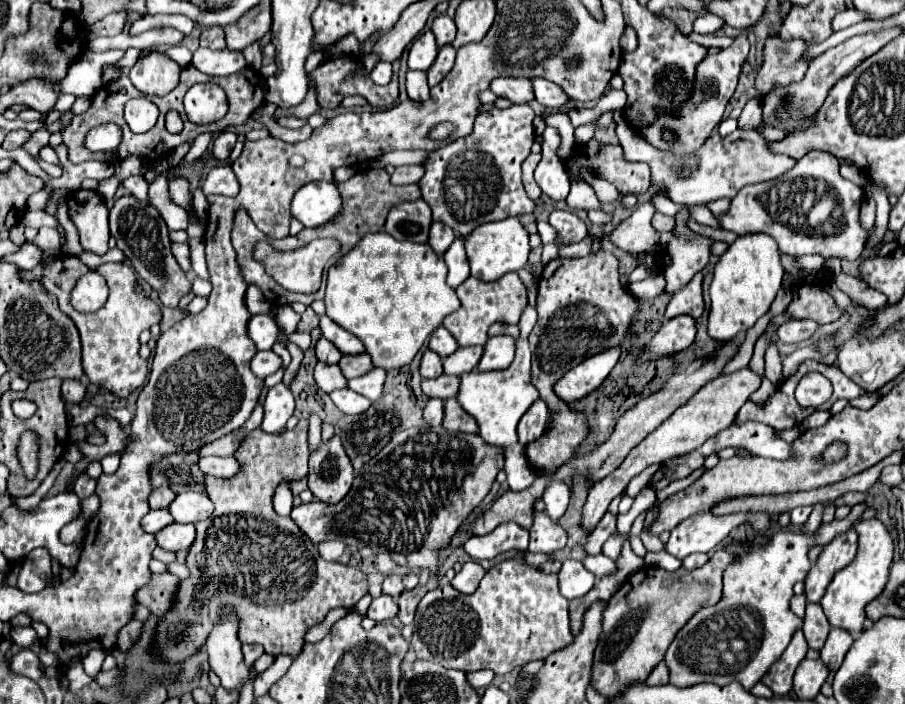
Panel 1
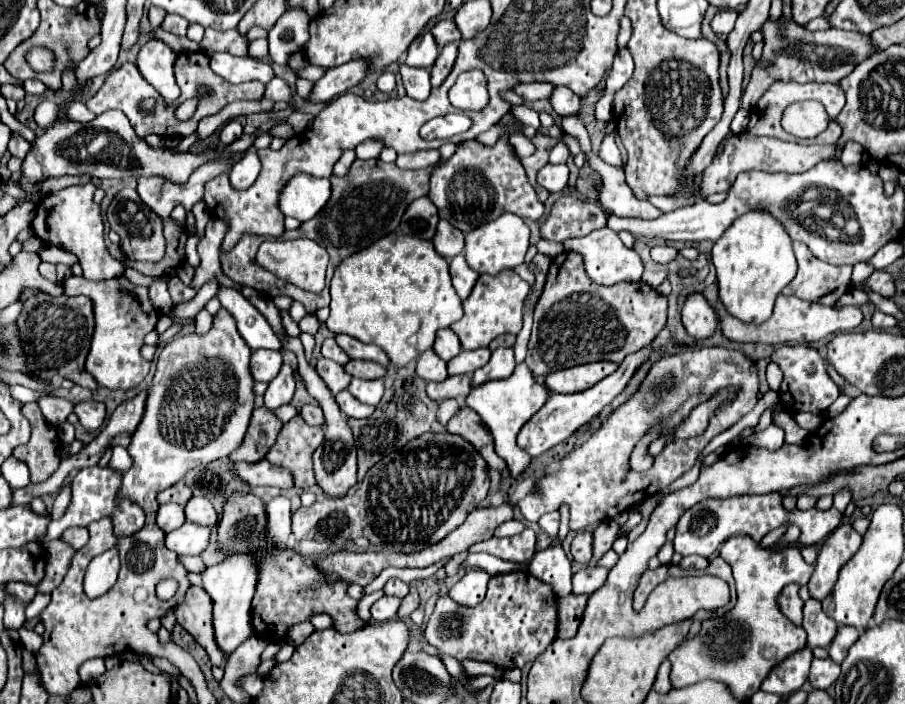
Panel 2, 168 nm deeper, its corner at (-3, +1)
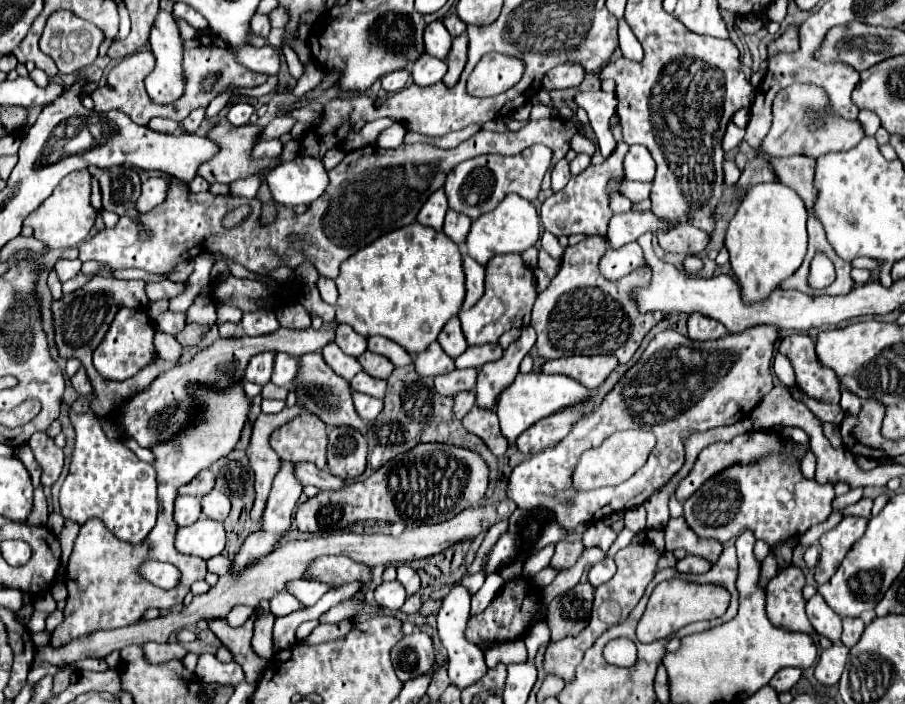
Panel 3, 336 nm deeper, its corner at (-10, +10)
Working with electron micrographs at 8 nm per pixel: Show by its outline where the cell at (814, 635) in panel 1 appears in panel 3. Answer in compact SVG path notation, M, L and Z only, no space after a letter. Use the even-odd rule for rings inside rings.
M815 594L807 602L807 618L817 630L817 634L829 638L831 642L837 642L841 638L841 618L823 602L821 594Z

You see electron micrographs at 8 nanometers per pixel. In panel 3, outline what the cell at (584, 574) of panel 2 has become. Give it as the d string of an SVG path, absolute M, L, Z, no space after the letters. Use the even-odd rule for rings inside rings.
M605 556L603 562L595 564L595 566L589 570L589 582L591 582L591 586L597 588L597 586L605 584L607 580L611 580L613 574L615 574L615 562L613 562L611 556Z

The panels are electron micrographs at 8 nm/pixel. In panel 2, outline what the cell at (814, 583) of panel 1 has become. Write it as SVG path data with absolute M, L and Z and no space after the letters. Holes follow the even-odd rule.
M844 521L836 531L832 531L828 539L824 539L816 559L814 575L808 583L812 599L822 601L824 597L828 597L834 583L838 581L838 571L842 569L842 565L846 565L848 559L852 559L860 545L862 535L856 533L848 521Z

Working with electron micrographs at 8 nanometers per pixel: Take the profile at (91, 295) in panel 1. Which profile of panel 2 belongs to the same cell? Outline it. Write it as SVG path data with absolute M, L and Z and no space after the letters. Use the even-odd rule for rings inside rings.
M86 183L86 185L66 187L62 191L46 195L42 199L42 203L38 205L40 211L46 211L46 217L42 223L36 223L36 219L40 219L40 213L38 213L32 221L32 227L34 227L34 233L46 245L60 245L60 247L66 247L70 253L74 253L82 265L86 279L104 281L104 279L112 279L112 277L124 273L124 265L118 259L114 259L106 247L104 221L102 221L100 205L94 201L94 191L96 191L96 185Z

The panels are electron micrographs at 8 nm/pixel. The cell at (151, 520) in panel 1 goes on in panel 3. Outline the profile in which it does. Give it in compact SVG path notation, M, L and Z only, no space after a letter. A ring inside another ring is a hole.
M179 496L175 500L175 522L177 526L189 526L201 516L201 498Z

